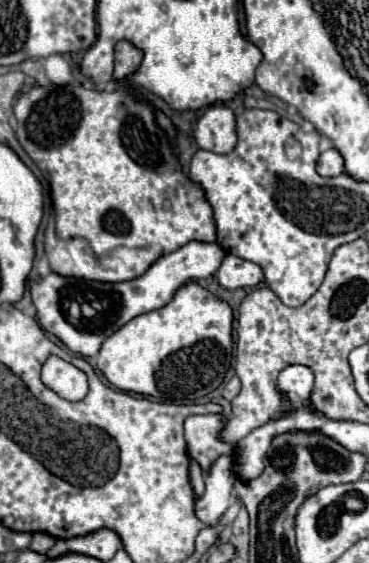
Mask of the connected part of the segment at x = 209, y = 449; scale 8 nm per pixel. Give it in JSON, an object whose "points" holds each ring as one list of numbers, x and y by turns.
{"points":[[220,414,216,416,190,416,184,422,184,438,188,446,188,454,202,466,206,472,212,462,220,454,232,456,232,448,236,446,218,440,218,432,224,426,224,418]]}

